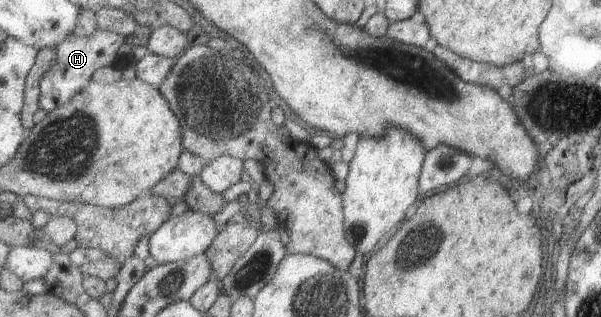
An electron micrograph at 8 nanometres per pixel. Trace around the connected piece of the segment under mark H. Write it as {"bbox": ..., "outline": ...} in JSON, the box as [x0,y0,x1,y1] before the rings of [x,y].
{"bbox":[41,29,126,113],"outline":[[[98,29],[89,37],[79,38],[73,34],[67,36],[67,39],[63,40],[59,46],[55,46],[57,59],[41,82],[41,109],[49,113],[71,102],[79,92],[92,83],[91,78],[99,68],[111,67],[111,64],[117,60],[117,52],[123,43],[126,43],[123,35],[103,29]]]}

